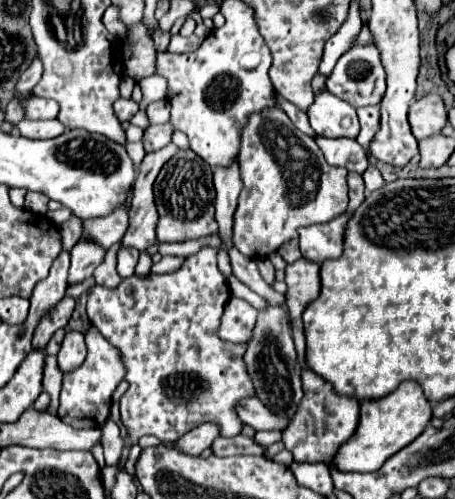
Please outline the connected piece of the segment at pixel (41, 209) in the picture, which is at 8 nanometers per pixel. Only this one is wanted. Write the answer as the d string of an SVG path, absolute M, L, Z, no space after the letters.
M27 191L25 195L25 207L37 215L45 215L47 213L47 203L49 203L49 197L45 197L43 193L33 193L33 191Z

